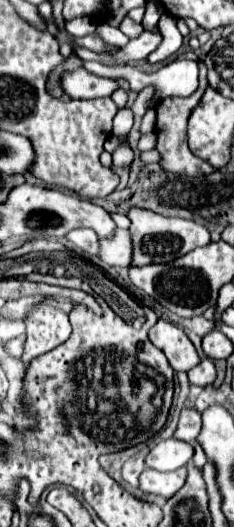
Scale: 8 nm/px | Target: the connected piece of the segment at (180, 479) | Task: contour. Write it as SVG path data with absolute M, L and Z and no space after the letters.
M145 469L139 477L139 489L143 493L153 493L153 495L161 495L165 499L173 497L185 483L185 469L177 469L177 471L169 471L169 473L161 473L161 471L153 471L153 469Z

